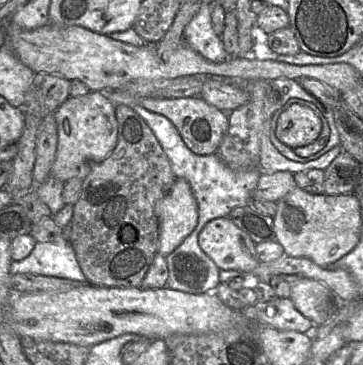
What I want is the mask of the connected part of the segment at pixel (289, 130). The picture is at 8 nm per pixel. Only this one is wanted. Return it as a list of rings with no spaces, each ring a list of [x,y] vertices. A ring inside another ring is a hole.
[[[293,104],[278,117],[277,138],[292,150],[313,143],[321,131],[321,120],[307,106]]]

